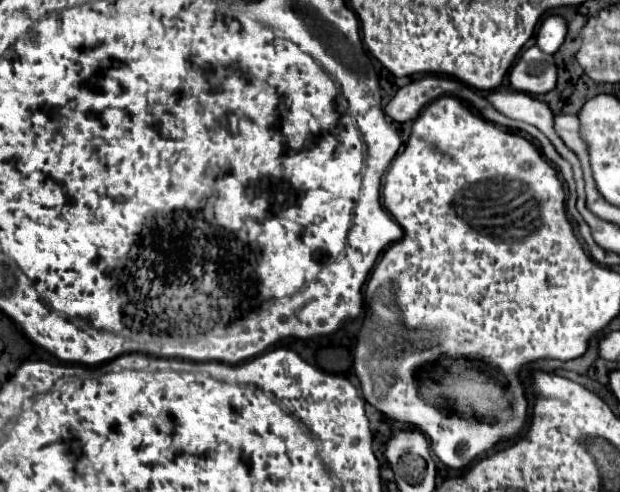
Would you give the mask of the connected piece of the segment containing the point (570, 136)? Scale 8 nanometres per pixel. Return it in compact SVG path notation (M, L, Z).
M555 115L553 123L561 141L579 157L581 163L587 163L587 147L583 147L583 141L577 133L579 119L575 119L575 115Z

